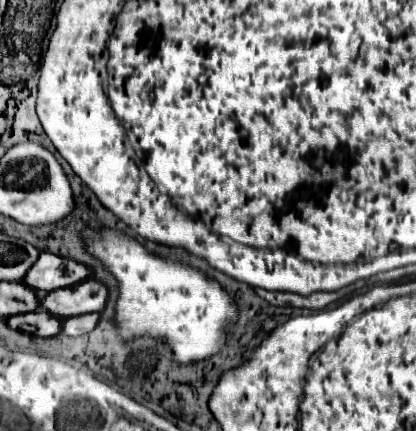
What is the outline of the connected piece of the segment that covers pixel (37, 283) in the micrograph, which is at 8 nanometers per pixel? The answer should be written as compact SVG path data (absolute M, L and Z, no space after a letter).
M42 252L40 260L36 260L34 268L28 272L24 282L36 292L48 294L52 290L84 282L90 276L92 268L88 268L86 264L78 264L72 258L62 258L52 252Z

